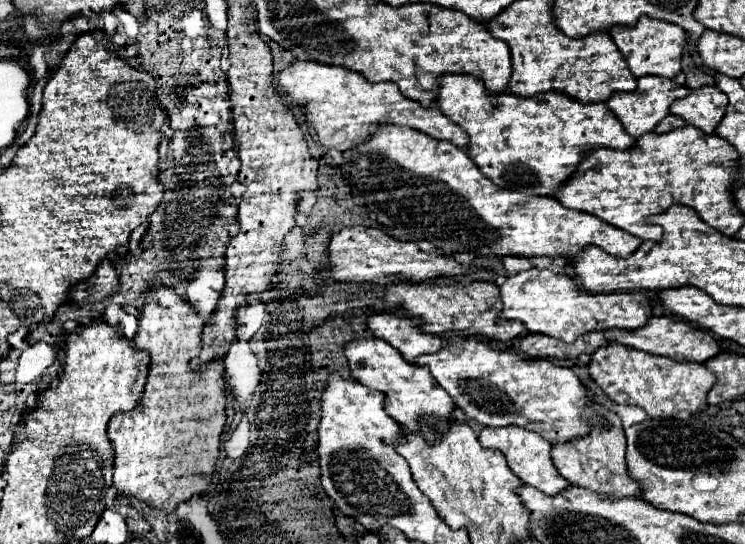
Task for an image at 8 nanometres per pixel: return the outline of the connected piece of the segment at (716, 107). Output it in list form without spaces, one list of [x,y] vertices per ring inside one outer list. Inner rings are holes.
[[[702,86],[698,90],[692,90],[690,96],[676,100],[670,106],[670,112],[674,116],[680,116],[686,124],[692,124],[700,128],[706,134],[714,134],[716,126],[726,114],[728,96],[720,92],[716,86]]]

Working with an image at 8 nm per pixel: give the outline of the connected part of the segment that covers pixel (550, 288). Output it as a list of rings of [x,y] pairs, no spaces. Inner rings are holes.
[[[532,268],[506,278],[500,286],[502,294],[502,318],[520,320],[530,332],[574,342],[578,336],[592,330],[638,330],[652,318],[652,304],[642,292],[614,292],[614,294],[590,294],[566,274],[554,274],[550,270]]]

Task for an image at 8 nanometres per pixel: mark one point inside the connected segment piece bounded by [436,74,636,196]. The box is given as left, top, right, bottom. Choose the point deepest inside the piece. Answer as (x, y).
(533, 145)

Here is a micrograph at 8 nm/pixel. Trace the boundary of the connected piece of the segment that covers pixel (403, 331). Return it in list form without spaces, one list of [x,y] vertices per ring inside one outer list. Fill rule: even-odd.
[[[388,312],[370,316],[368,328],[372,330],[374,336],[386,340],[396,350],[400,350],[400,354],[408,362],[414,362],[420,354],[438,352],[438,348],[442,346],[442,340],[434,334],[422,332],[420,326],[416,324],[416,320],[388,314]]]

